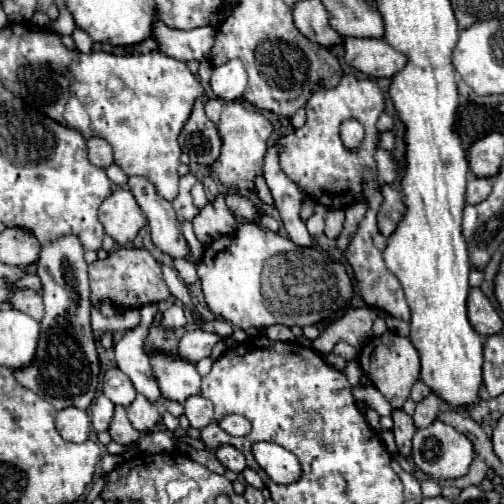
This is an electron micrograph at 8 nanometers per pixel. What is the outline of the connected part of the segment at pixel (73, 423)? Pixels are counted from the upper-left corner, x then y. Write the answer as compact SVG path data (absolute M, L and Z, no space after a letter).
M66 407L56 415L58 433L72 443L84 443L90 435L90 419L86 411L76 407Z

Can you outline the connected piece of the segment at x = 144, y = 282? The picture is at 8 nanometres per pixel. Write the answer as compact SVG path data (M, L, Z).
M120 247L116 251L110 251L106 259L98 259L88 267L90 275L90 299L96 307L100 307L102 301L112 303L114 307L120 307L122 311L140 309L148 303L160 303L170 297L170 289L164 281L160 263L150 255L148 249L126 249Z

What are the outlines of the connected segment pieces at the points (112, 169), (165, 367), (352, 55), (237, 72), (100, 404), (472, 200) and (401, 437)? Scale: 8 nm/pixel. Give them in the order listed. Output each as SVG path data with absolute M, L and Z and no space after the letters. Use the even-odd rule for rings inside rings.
M110 165L110 167L106 169L106 175L108 175L110 181L116 183L116 185L126 185L126 183L128 183L128 175L126 175L118 165Z
M152 355L152 369L166 399L184 403L192 395L200 395L200 375L196 367L180 357Z
M344 39L346 63L370 77L394 77L408 59L382 39Z
M228 61L222 67L214 67L212 77L210 77L210 87L218 99L232 101L232 99L242 97L242 93L246 89L246 81L248 81L248 77L246 77L242 63Z
M106 395L96 397L92 403L92 427L94 427L94 431L96 433L106 431L112 415L114 415L114 403Z
M472 177L468 179L468 191L466 191L466 201L470 205L476 205L484 201L492 193L492 181L486 177Z
M396 409L392 413L392 419L394 419L394 437L396 437L396 447L398 447L398 453L402 457L410 457L410 451L412 451L412 437L416 433L416 427L412 423L412 417L406 415L402 409Z

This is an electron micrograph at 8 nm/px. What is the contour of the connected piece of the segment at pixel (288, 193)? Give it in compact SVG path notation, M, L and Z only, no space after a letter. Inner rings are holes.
M270 147L264 159L264 179L268 183L268 189L274 197L274 203L280 211L282 223L290 235L290 239L300 247L312 247L312 237L306 229L306 225L300 221L300 205L304 199L304 193L298 189L296 183L292 183L278 165L278 149Z

